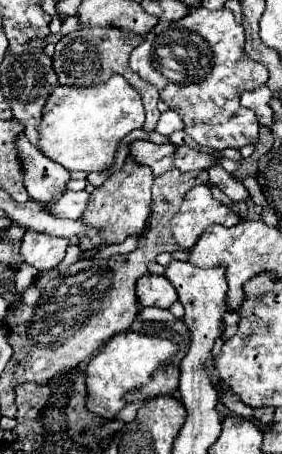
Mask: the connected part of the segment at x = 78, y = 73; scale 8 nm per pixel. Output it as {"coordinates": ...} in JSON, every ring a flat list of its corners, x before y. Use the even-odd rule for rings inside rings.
{"coordinates":[[81,27,65,37,61,37,55,45,55,55,53,55,53,67,59,77,61,85,93,85,93,83,103,83,111,77,111,73,123,75,143,97,147,121,143,125,145,131,153,131,159,119,159,89,153,83,143,81,135,71,129,67,129,55,131,51,143,43,141,35,135,35,133,31,119,31,119,27]]}

